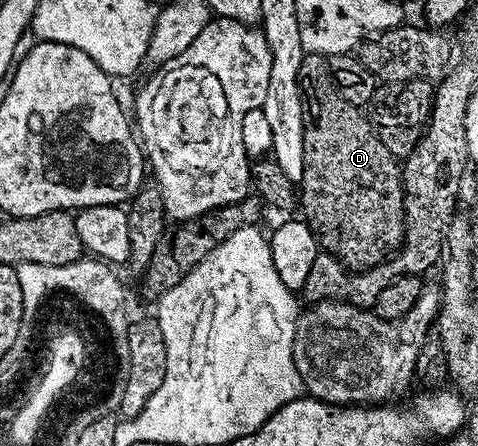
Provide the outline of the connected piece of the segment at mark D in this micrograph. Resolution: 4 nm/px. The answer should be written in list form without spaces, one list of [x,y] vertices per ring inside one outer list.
[[[305,53],[298,83],[302,95],[304,112],[304,165],[299,170],[298,205],[316,235],[321,248],[352,271],[368,269],[380,264],[393,251],[400,248],[404,240],[404,178],[402,165],[388,150],[386,143],[378,139],[372,122],[364,117],[357,106],[346,103],[332,82],[328,70],[328,58],[323,53]]]

